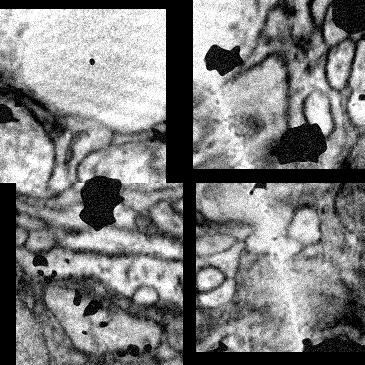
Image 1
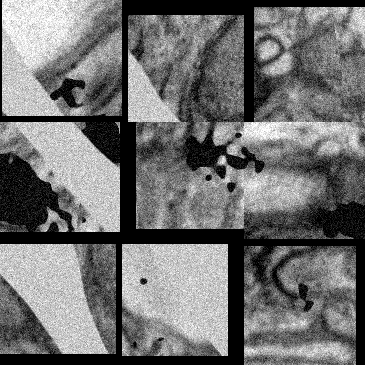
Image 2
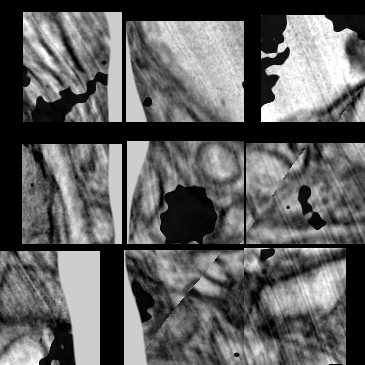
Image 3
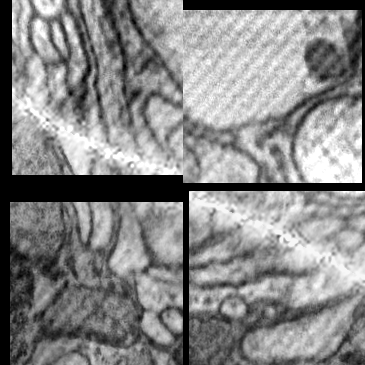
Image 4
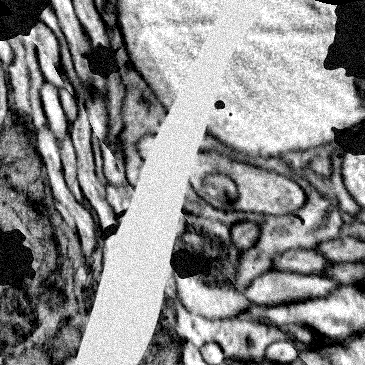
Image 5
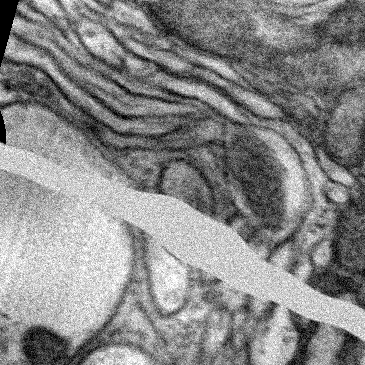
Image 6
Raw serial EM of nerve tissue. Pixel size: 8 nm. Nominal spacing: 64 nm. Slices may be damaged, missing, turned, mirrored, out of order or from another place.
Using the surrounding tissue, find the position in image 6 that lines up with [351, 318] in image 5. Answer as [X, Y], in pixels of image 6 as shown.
[278, 359]

